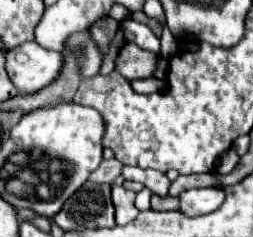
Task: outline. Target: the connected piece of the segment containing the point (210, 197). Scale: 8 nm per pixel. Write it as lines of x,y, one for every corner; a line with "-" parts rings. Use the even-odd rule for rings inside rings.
215,187
189,189
189,191
183,191
179,197
181,197
179,211
183,211
185,215
205,215
205,213
213,213
225,201
223,189
215,189

